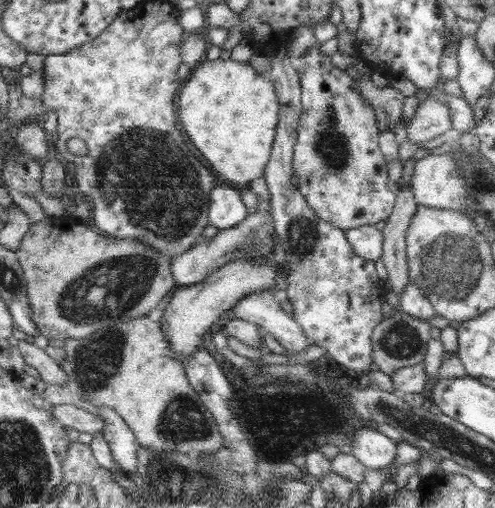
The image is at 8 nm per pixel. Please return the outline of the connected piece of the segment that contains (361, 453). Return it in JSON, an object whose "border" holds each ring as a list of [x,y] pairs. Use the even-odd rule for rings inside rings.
{"border":[[[371,428],[355,430],[348,445],[351,446],[350,455],[366,468],[385,468],[395,458],[396,443]]]}

